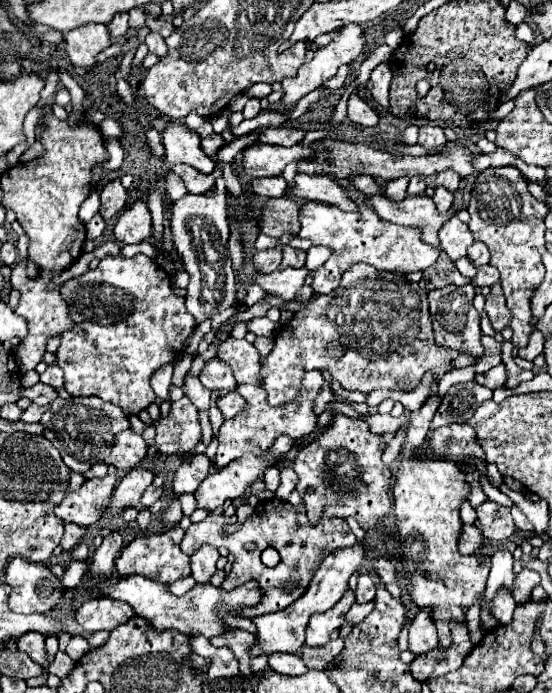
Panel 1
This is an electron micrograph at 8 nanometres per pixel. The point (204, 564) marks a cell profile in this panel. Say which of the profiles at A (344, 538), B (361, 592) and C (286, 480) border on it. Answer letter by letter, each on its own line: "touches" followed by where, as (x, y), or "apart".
A: touches (202, 545)
B: apart
C: apart

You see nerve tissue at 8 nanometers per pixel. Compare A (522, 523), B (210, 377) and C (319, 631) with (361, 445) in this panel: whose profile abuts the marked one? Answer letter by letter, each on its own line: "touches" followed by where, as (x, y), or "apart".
A: apart
B: apart
C: apart

